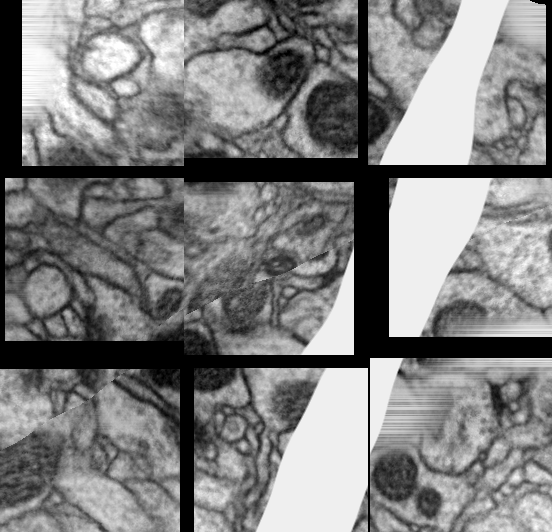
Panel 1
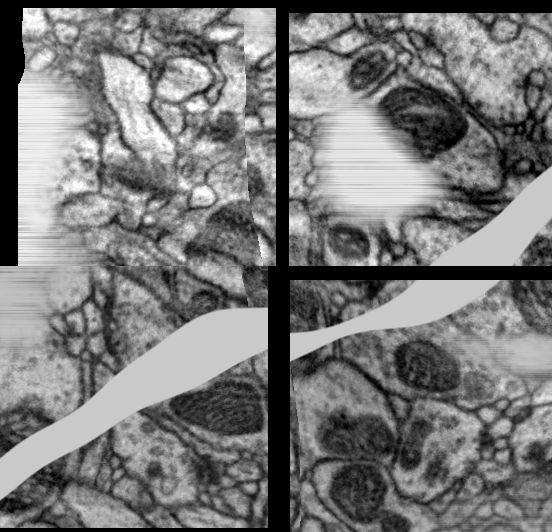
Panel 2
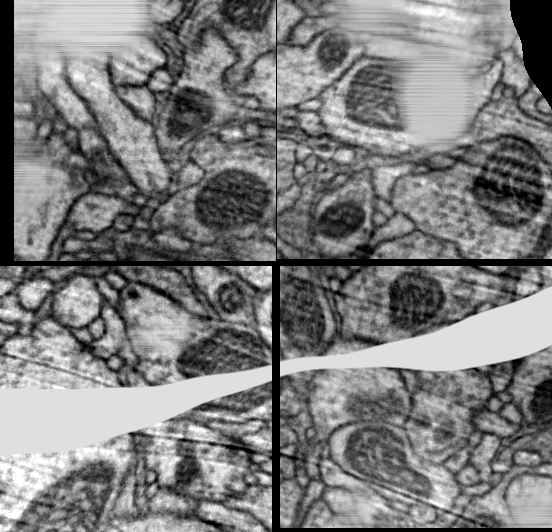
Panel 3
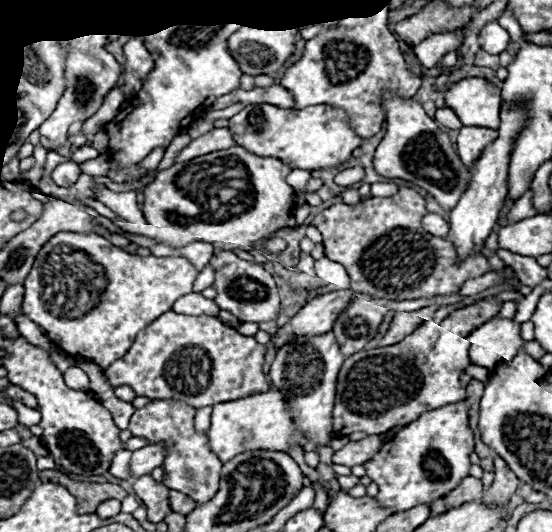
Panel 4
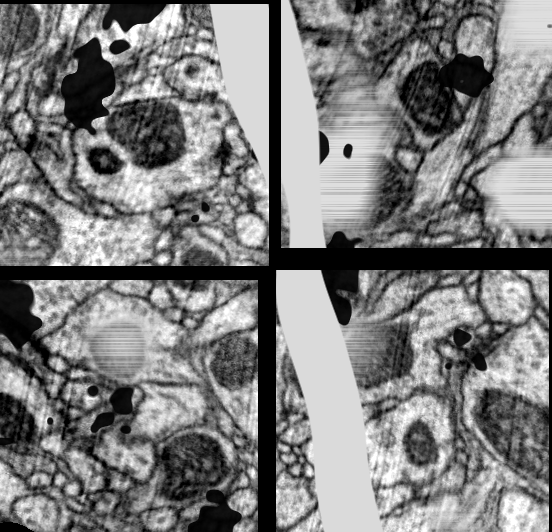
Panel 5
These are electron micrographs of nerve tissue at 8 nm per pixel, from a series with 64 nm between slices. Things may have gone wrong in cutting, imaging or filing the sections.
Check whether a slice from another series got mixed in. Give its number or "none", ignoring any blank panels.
none

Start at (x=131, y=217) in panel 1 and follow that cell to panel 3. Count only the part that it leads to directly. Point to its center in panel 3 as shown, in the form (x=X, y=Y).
(x=167, y=238)

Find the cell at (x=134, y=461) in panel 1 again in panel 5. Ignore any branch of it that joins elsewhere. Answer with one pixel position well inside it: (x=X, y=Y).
(x=451, y=482)

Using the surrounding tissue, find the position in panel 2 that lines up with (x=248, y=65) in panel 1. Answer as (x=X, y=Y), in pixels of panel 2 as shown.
(x=331, y=65)

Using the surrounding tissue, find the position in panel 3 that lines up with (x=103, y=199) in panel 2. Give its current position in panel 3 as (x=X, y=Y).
(x=94, y=201)

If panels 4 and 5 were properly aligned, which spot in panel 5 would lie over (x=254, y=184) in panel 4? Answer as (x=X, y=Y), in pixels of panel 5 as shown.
(x=187, y=134)

